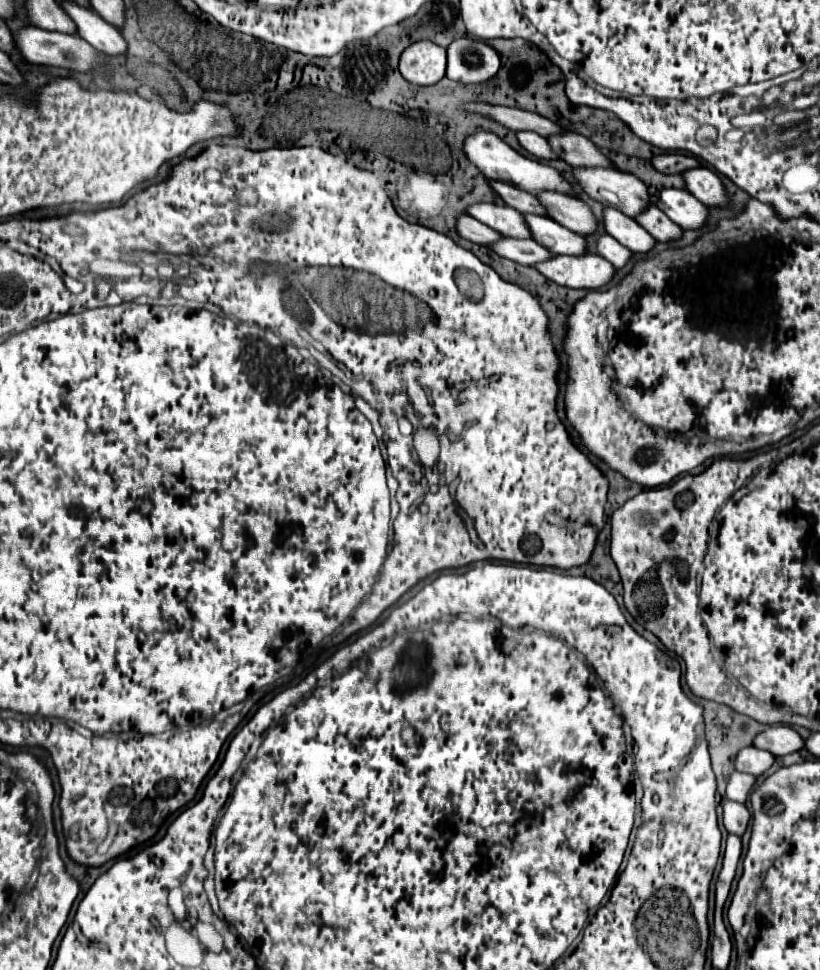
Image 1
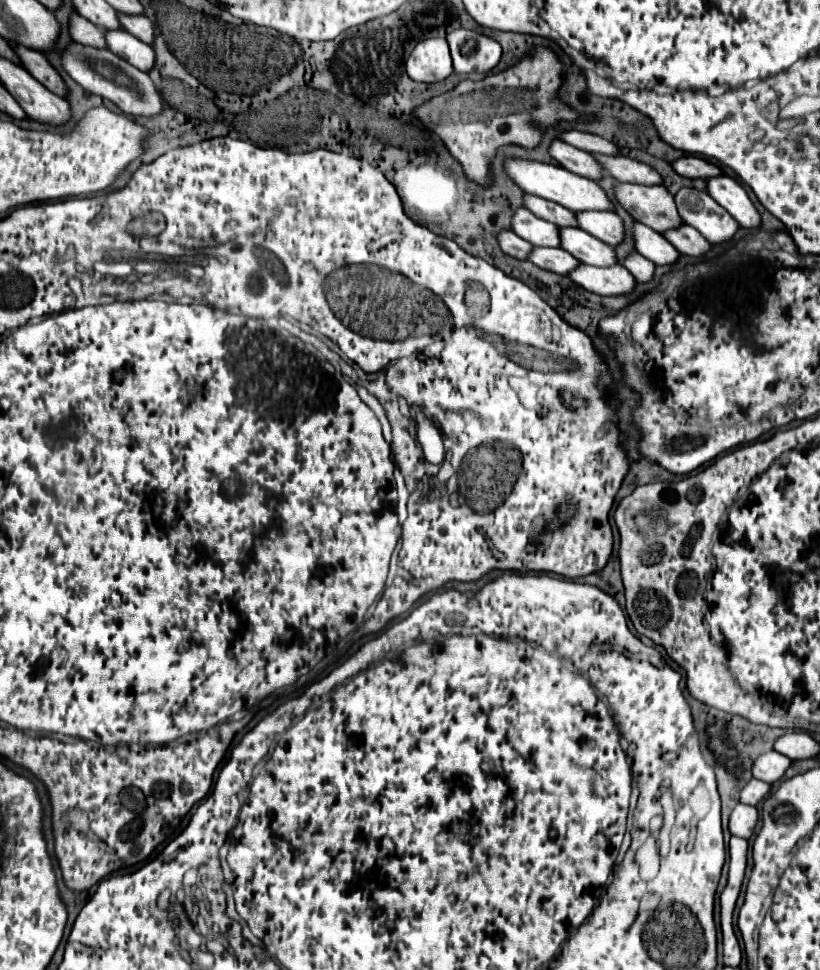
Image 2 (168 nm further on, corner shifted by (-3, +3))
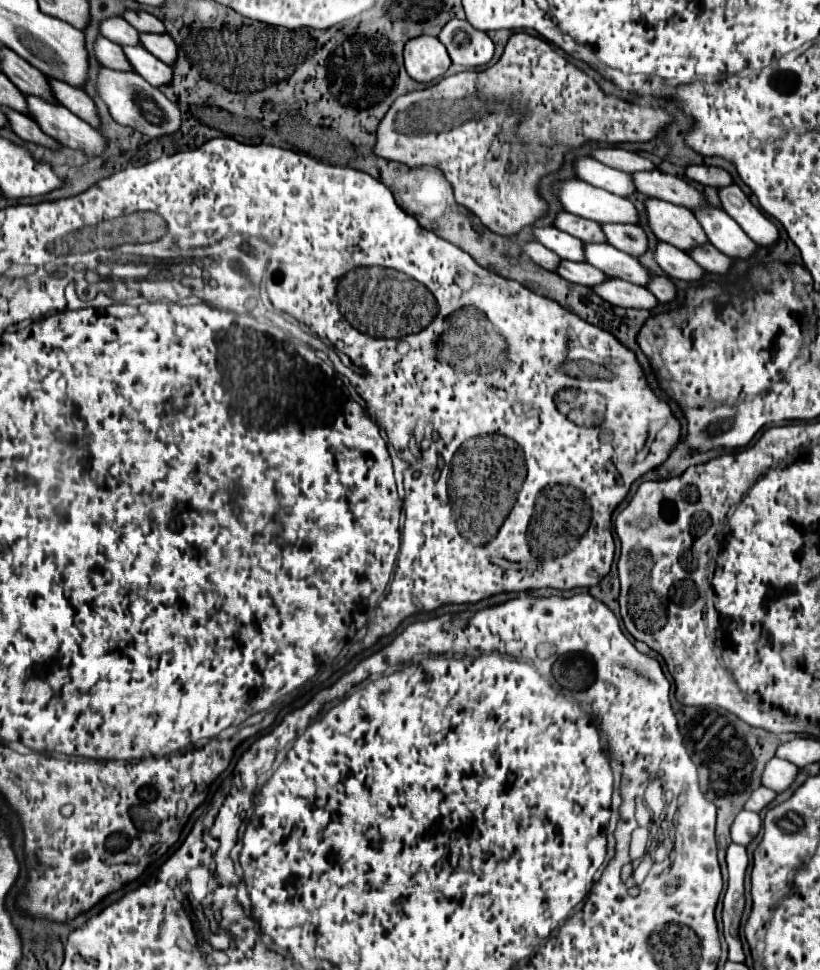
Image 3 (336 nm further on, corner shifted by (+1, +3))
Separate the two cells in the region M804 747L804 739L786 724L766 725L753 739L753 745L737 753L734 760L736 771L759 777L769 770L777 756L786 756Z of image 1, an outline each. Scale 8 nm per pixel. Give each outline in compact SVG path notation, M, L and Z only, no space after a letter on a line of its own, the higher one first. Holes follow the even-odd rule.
M786 724L766 725L753 739L753 746L760 750L767 750L773 756L786 756L791 752L797 752L804 747L804 739Z
M746 746L737 753L734 760L736 771L752 774L753 777L759 777L769 770L774 763L773 754L767 750L760 750L755 746Z

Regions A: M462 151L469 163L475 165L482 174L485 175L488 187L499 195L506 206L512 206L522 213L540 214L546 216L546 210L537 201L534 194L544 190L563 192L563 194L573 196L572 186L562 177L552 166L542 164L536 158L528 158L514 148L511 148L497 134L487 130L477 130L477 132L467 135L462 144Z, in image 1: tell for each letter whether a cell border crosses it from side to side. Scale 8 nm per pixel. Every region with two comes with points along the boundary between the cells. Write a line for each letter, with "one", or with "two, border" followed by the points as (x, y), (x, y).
A: two, border (486, 179), (498, 179), (521, 187), (533, 194)

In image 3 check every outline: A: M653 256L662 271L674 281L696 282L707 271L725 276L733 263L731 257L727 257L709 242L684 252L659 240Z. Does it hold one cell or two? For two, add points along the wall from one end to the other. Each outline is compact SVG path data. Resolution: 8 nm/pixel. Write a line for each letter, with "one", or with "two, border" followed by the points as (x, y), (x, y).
A: two, border (687, 252), (695, 262), (705, 271)

